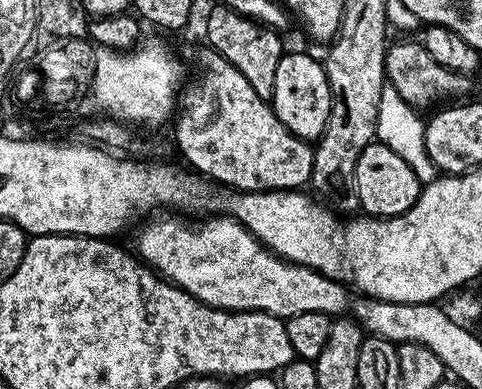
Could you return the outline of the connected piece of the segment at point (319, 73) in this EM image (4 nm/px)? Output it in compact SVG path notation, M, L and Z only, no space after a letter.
M301 51L282 54L279 66L275 68L275 93L271 106L292 135L306 141L320 139L323 129L327 129L327 117L331 117L331 89L324 62Z

